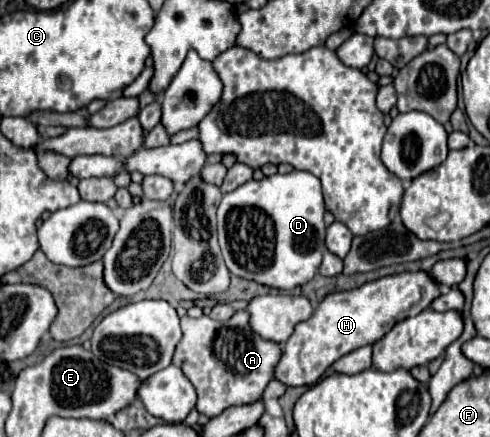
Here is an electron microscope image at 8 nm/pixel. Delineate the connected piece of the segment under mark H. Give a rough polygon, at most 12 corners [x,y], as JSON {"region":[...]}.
{"region":[[404,271],[326,295],[274,377],[314,385],[336,359],[424,311],[440,285]]}

